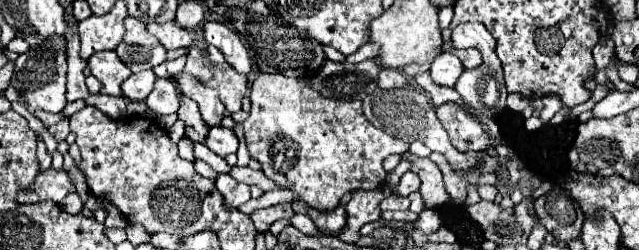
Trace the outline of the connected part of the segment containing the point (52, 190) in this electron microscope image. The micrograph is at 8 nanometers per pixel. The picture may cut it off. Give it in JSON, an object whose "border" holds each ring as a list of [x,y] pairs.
{"border":[[[47,168],[37,174],[35,182],[27,190],[19,190],[17,194],[17,204],[37,204],[41,200],[51,200],[59,204],[69,192],[75,192],[75,184],[69,178],[67,170],[53,170]]]}

